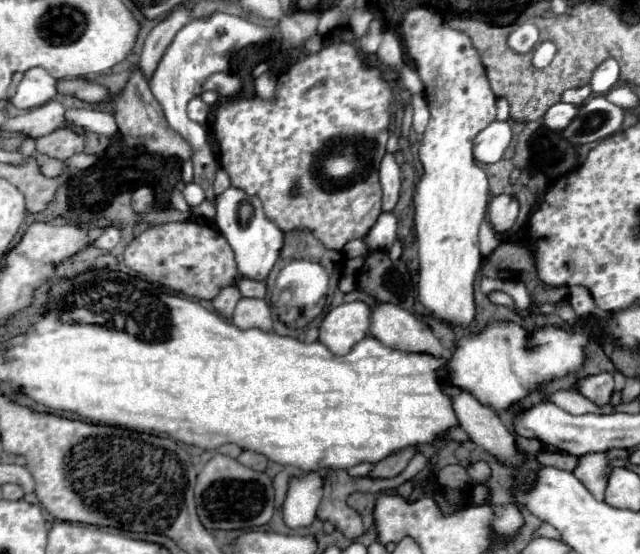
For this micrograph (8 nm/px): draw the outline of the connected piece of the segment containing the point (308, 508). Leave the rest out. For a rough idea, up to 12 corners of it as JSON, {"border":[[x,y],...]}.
{"border":[[302,473],[290,481],[284,523],[308,527],[322,499],[322,477]]}

